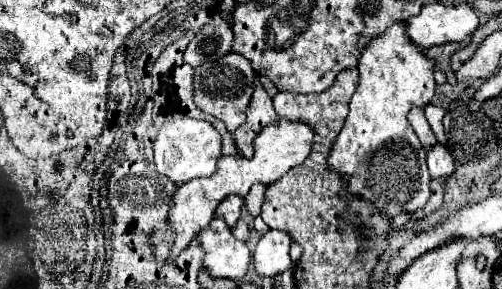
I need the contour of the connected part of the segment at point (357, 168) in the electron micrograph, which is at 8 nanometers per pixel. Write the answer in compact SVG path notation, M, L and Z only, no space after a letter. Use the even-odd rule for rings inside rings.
M401 21L391 25L391 29L387 29L381 37L375 37L375 41L371 41L371 45L363 49L357 69L359 69L359 85L349 103L349 115L345 119L345 125L329 151L327 165L329 169L333 169L333 173L343 175L347 197L359 197L367 203L373 203L387 217L395 217L403 211L413 213L429 201L431 177L425 163L427 153L421 147L419 139L415 137L415 131L407 121L407 113L413 107L425 107L435 95L433 63L423 55L423 49L417 49L409 41L409 35L405 33Z

